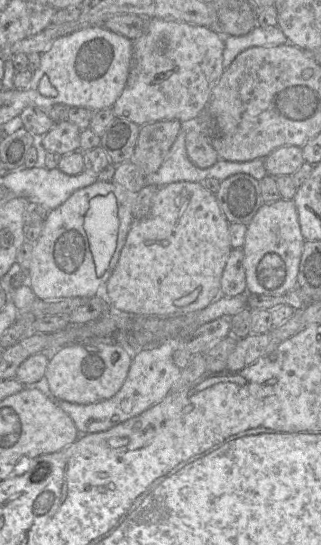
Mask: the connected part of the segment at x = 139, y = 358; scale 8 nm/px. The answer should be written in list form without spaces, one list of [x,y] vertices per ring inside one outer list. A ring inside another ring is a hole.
[[[178,337],[168,338],[159,345],[138,349],[133,353],[127,377],[120,390],[111,398],[92,404],[77,404],[56,400],[58,406],[73,420],[80,435],[107,431],[160,402],[170,392],[181,375],[181,370],[173,361],[178,348]]]

